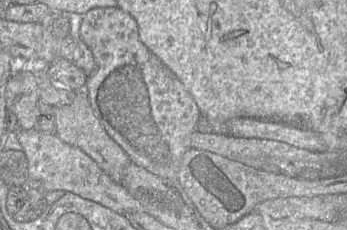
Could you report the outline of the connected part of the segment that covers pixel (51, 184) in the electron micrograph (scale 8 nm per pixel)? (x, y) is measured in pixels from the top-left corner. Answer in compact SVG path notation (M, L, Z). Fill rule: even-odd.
M19 129L17 135L27 158L28 177L39 182L43 191L71 192L120 214L144 211L141 203L102 171L92 158L79 148L62 141L56 134L46 134L37 129Z

